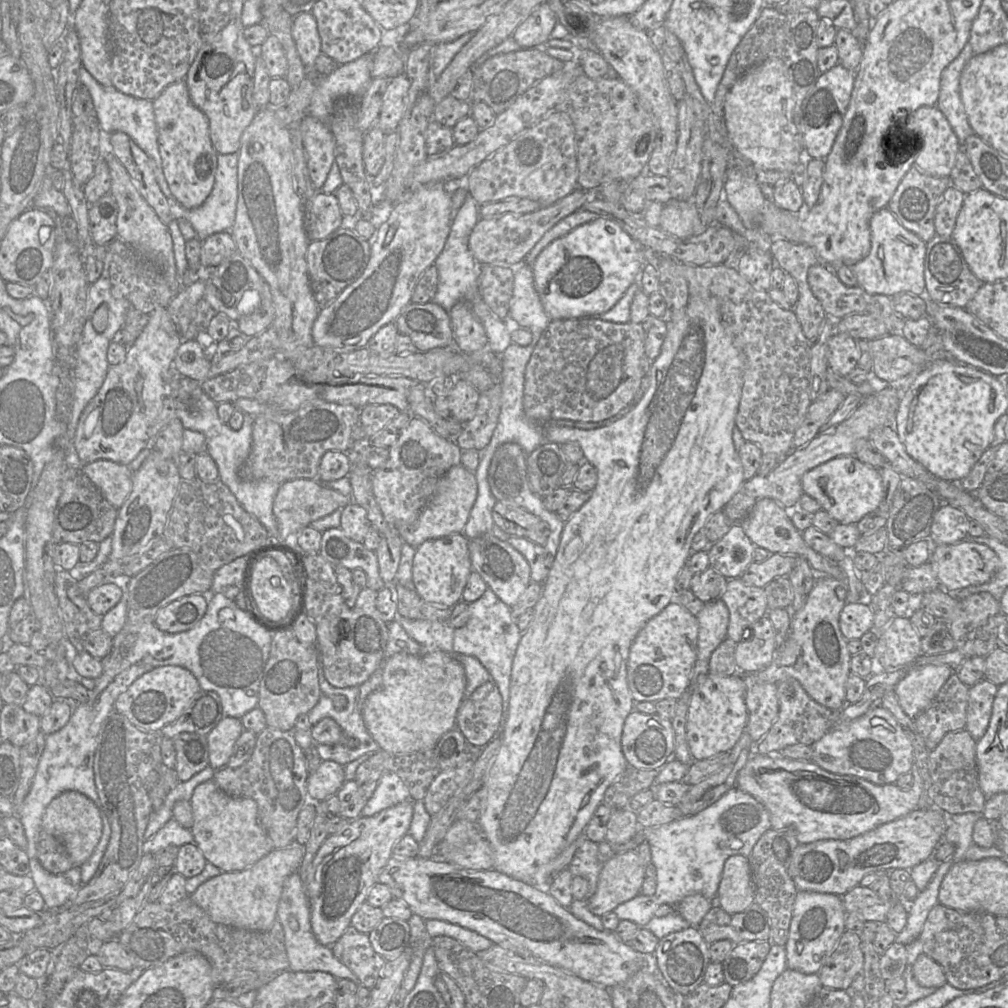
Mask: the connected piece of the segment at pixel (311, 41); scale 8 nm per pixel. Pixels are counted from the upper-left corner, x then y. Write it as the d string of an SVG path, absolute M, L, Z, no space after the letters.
M311 11L294 17L292 35L302 63L307 69L313 69L322 52L317 23Z

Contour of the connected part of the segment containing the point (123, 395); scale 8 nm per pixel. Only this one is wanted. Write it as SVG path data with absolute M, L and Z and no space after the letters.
M157 307L149 313L147 324L137 339L128 346L125 359L119 364L109 366L102 386L80 416L73 443L82 465L105 459L127 466L141 450L153 444L148 428L160 413L164 397L169 396L165 382L166 371L173 368L173 359L182 341L167 307Z

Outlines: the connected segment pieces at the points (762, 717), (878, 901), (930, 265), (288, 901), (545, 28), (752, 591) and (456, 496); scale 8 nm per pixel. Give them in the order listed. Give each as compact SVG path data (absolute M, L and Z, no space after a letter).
M755 673L743 674L746 685L745 703L748 711L746 731L754 743L758 743L768 733L779 712L776 683L764 683L757 679Z
M860 884L849 890L842 897L847 913L856 913L864 921L884 922L896 899L884 900L869 887Z
M937 234L926 243L924 277L926 286L924 296L927 300L933 301L942 307L965 309L983 285L968 267L961 249L954 239Z
M298 871L292 873L283 885L276 919L283 926L289 969L305 972L324 971L332 974L336 979L346 978L362 986L358 977L334 956L331 947L320 944L313 934L310 903Z
M543 3L515 29L512 36L523 49L541 47L551 38L557 22L556 14L547 3Z
M740 578L730 579L720 597L729 611L727 638L734 643L751 636L751 627L769 611L763 588L747 585Z
M462 464L455 465L439 479L433 495L417 521L408 526L400 526L396 531L404 543L414 548L419 547L427 540L463 533L477 493L478 484L474 472L469 471Z

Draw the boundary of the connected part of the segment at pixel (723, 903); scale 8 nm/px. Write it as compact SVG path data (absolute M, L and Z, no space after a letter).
M730 856L724 863L716 904L728 914L745 911L754 903L754 884L749 858Z

